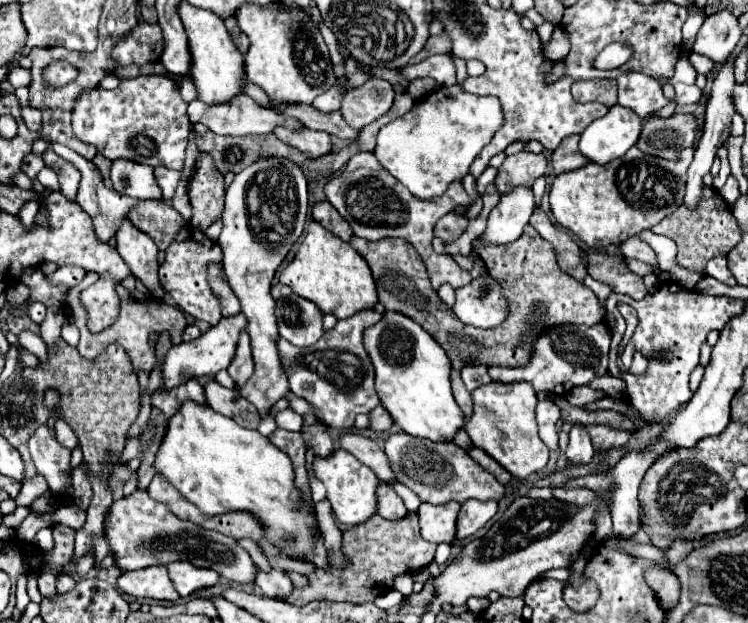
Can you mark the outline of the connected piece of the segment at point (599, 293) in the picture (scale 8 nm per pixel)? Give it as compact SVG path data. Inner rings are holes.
M586 275L586 279L584 279L584 285L586 285L586 287L590 287L590 289L596 293L596 297L600 299L600 303L604 303L604 301L606 301L606 297L612 293L612 289L610 289L606 283L600 283L600 281L592 279L590 275Z

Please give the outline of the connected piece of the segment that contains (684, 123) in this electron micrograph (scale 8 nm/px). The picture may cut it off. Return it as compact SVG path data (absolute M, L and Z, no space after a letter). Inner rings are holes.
M674 113L670 117L652 117L644 123L636 147L662 159L678 159L680 151L696 141L696 119Z

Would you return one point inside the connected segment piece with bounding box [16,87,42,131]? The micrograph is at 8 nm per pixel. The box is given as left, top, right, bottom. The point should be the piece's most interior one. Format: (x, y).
(32, 117)

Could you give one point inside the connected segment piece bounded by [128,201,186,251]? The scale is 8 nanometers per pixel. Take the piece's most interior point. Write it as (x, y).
(159, 221)

